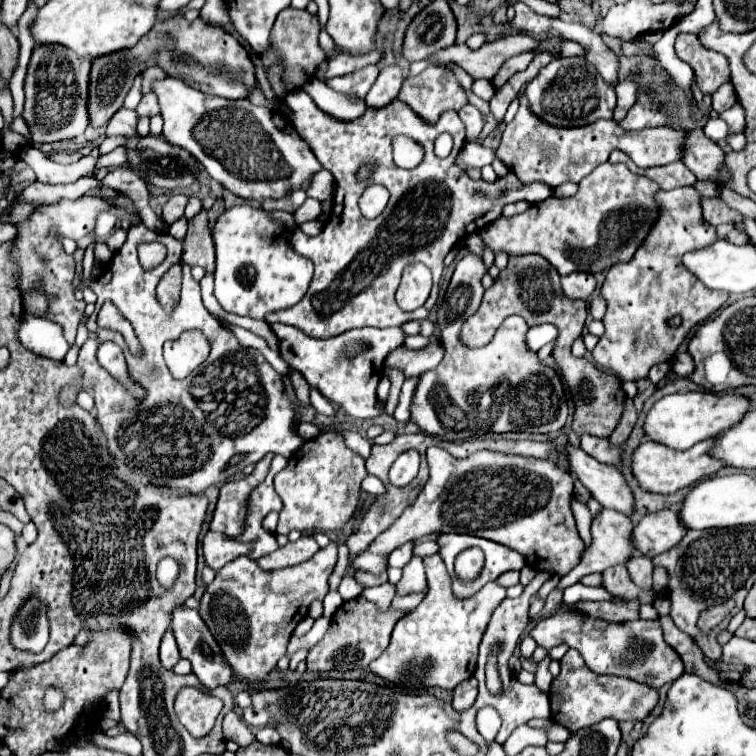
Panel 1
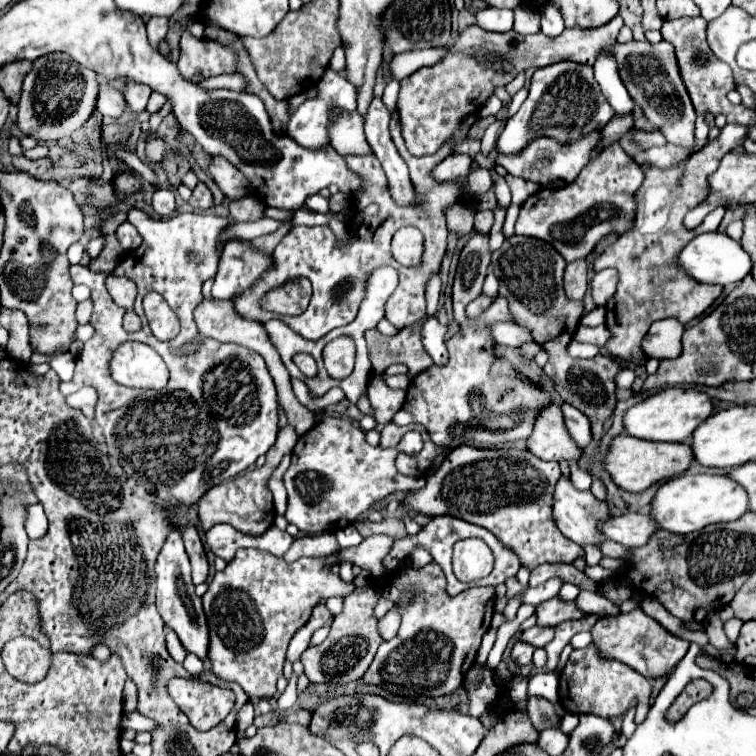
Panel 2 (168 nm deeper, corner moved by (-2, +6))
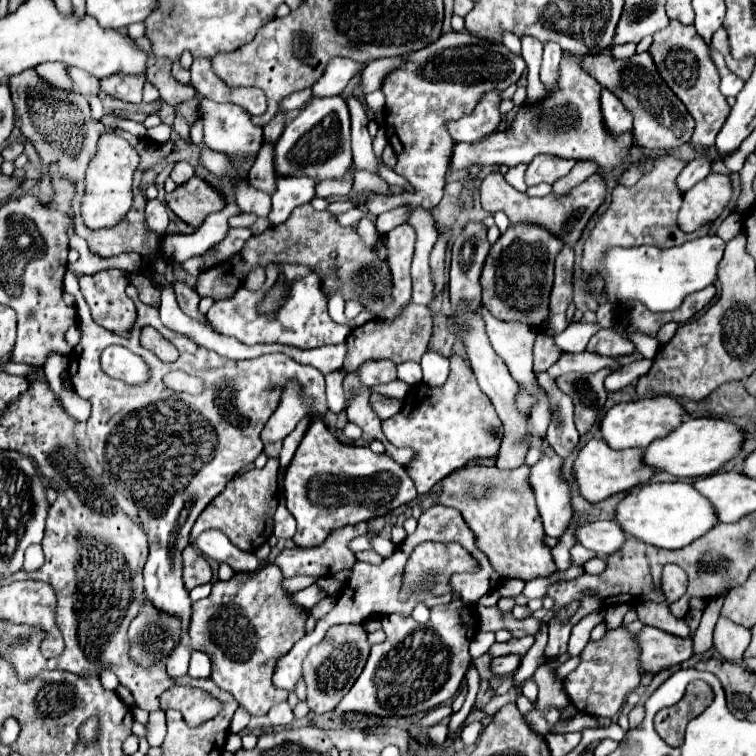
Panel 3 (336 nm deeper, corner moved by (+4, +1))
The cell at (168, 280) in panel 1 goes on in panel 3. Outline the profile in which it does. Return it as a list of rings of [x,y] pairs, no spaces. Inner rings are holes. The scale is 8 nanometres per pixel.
[[[192,176],[188,182],[176,186],[174,192],[166,194],[166,204],[188,226],[200,228],[208,214],[218,212],[226,206],[226,200],[206,180]]]

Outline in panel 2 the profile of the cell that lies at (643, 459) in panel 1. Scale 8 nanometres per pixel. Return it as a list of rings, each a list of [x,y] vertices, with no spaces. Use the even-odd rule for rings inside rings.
[[[626,433],[618,435],[612,445],[610,453],[604,459],[604,465],[608,473],[612,475],[614,483],[626,491],[644,491],[652,487],[654,483],[668,481],[676,475],[682,475],[690,465],[694,463],[694,455],[690,449],[690,443],[652,443],[652,441],[642,441],[636,437],[630,437]]]

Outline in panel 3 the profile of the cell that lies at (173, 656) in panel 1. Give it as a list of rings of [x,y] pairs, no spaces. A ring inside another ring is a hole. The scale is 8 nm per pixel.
[[[186,644],[176,646],[176,650],[166,658],[166,670],[172,678],[180,678],[184,674],[188,674],[188,662],[190,662],[190,654],[192,648]]]

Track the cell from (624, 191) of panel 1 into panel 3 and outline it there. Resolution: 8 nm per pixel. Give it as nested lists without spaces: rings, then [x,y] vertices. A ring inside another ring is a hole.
[[[496,170],[490,172],[482,182],[480,182],[480,202],[484,210],[488,210],[490,214],[494,212],[504,212],[512,224],[516,222],[532,222],[538,226],[544,226],[546,230],[550,230],[552,234],[556,234],[564,244],[574,246],[582,234],[582,230],[586,228],[588,220],[592,218],[592,214],[598,210],[598,206],[604,202],[606,196],[606,184],[604,178],[594,174],[590,176],[586,182],[582,182],[580,186],[576,186],[570,194],[556,198],[556,196],[544,196],[544,198],[530,198],[522,192],[518,192],[516,188],[508,186],[508,182],[504,180],[504,176]]]

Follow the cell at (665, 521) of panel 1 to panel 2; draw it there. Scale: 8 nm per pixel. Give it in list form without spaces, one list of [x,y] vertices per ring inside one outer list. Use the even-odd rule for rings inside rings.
[[[628,513],[622,517],[612,517],[602,525],[606,539],[612,539],[624,547],[642,547],[658,529],[650,513]]]

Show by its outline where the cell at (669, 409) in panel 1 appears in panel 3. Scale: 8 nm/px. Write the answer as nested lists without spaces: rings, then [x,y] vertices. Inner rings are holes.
[[[652,396],[652,398],[642,398],[634,402],[620,402],[614,404],[604,418],[600,420],[600,432],[602,440],[612,448],[612,450],[624,450],[624,448],[644,448],[656,438],[664,438],[670,434],[676,426],[682,424],[682,414],[684,408],[670,396]]]

